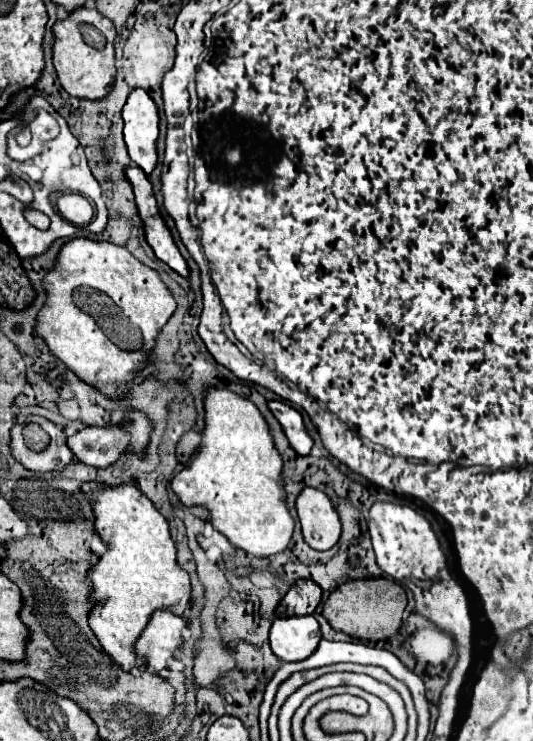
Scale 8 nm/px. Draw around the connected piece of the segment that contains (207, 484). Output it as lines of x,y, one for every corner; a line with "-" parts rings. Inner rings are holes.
209,389
205,397
205,429
203,443
199,451
193,455
185,471
177,473
171,489
177,493
183,505
195,507
203,505
211,513
211,523
217,531
221,531
235,547
243,549
253,557
273,557
287,549
295,521
287,509
287,493
283,491
283,459
275,449
271,431
259,409
227,389

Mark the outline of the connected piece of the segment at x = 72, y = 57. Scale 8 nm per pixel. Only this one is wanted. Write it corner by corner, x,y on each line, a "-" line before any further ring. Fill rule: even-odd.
81,7
77,9
75,13
71,13
63,23
57,25
55,29
55,45
53,45
53,65
57,69
57,75
59,75
59,81
61,81
61,87
73,95
73,97
79,97
79,99
103,99
111,93
111,87
113,87
113,81
115,81
115,51
113,51
113,41
115,41
115,25
103,17
97,9
87,9
87,7
-
79,25
95,25
97,29
101,29
107,37
107,47
103,51
97,51
93,47
89,47
85,41
83,41
83,35
79,31

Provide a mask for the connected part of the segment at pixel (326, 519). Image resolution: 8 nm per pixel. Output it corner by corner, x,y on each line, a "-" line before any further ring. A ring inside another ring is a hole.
305,487
297,497
297,515
305,543
317,551
331,549
341,537
341,519
333,501
319,489

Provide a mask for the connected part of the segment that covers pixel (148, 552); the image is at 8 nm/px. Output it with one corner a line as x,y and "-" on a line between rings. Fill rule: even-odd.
85,483
83,491
91,497
95,529
107,545
99,563
89,571
95,587
95,609
91,611
89,625
103,649
123,671
147,667
145,659
135,651
135,641
145,631
155,609
183,615
191,607
189,573
177,565
177,549
165,517
137,485
105,487
101,483

